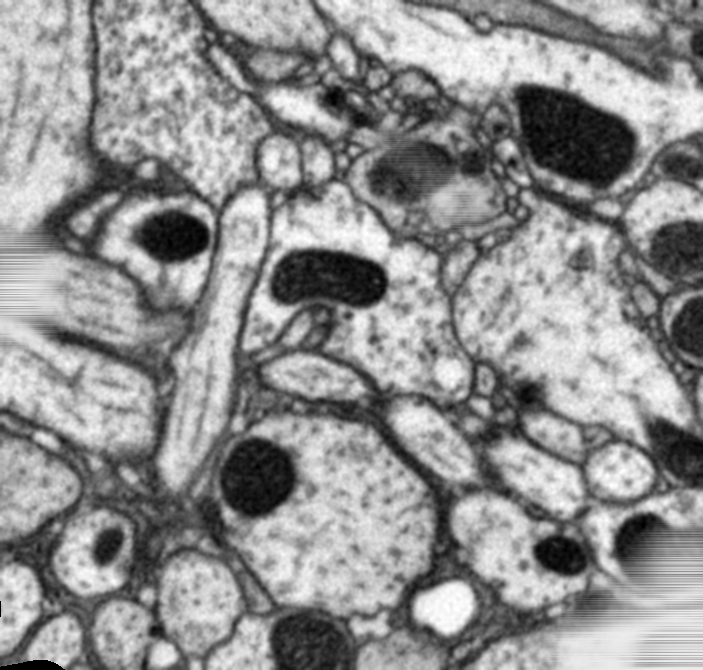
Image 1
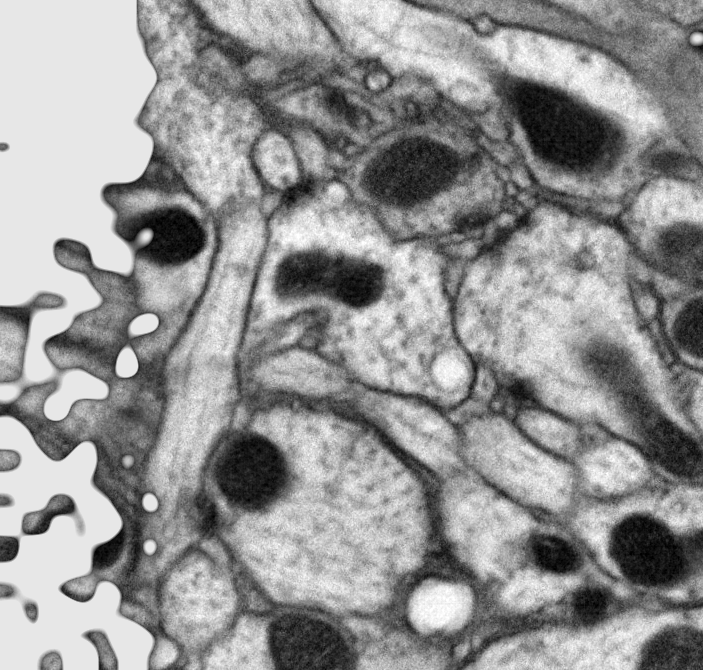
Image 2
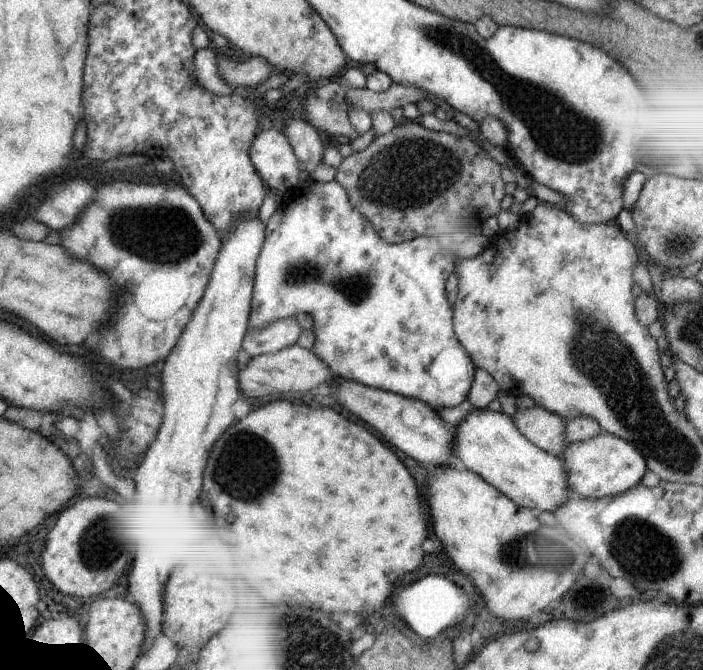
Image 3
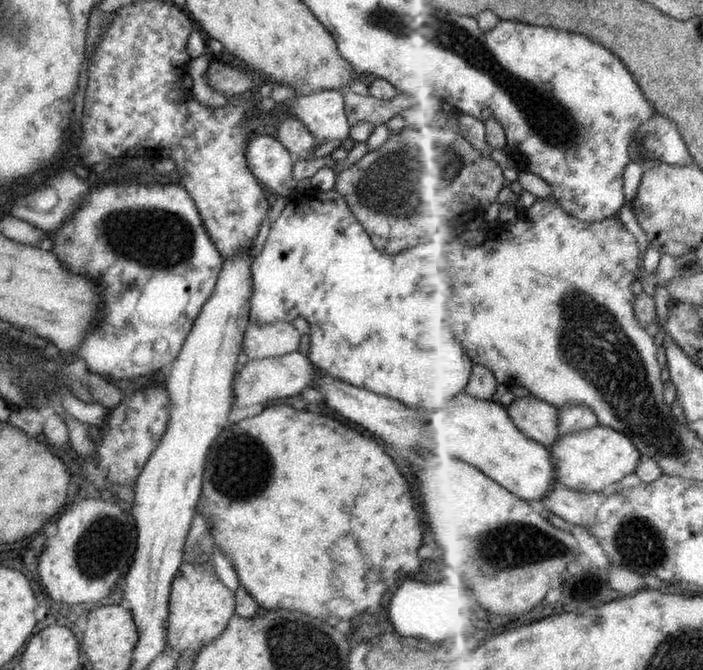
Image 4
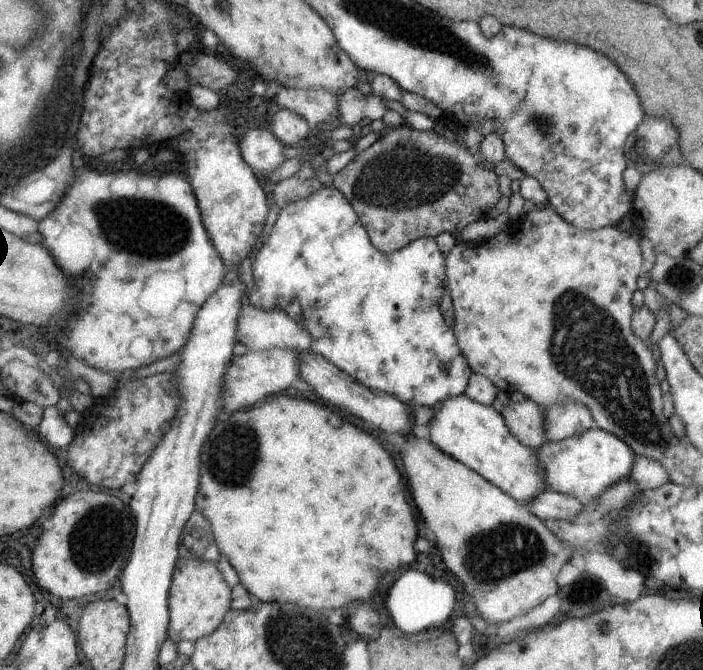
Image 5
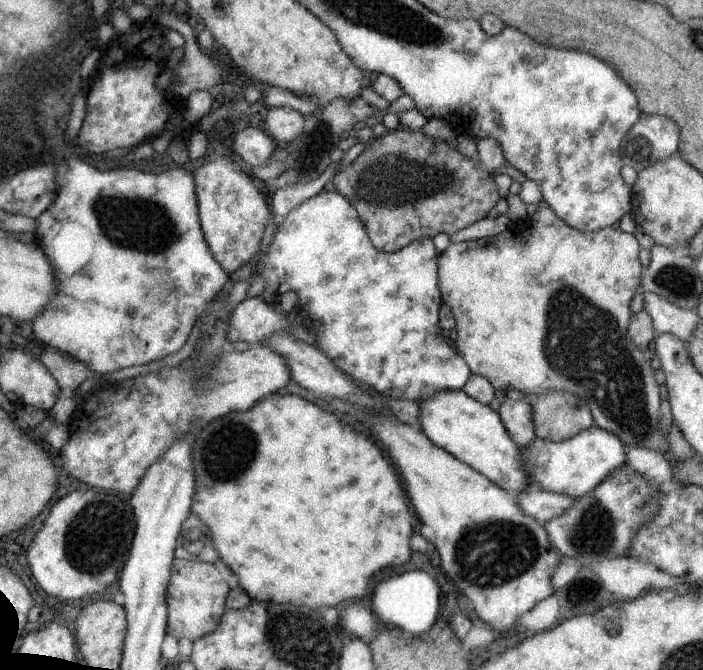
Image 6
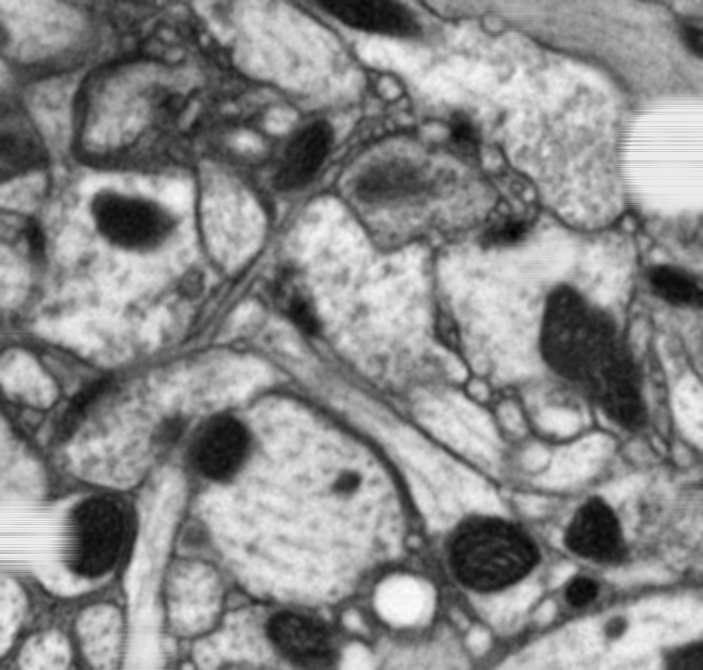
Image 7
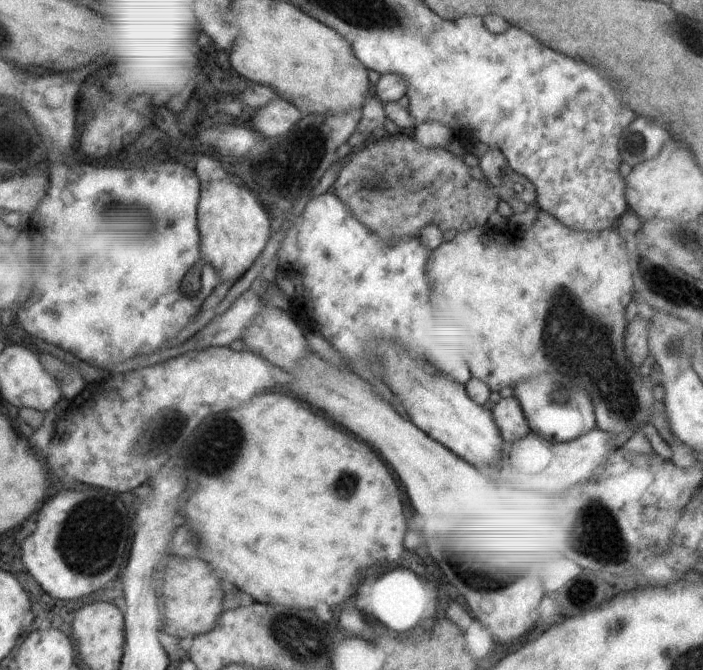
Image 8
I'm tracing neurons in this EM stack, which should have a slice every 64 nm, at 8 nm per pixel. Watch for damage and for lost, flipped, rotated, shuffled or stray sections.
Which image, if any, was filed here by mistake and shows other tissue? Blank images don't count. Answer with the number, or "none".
none

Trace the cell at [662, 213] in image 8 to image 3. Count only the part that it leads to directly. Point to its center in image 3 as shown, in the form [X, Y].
[674, 220]

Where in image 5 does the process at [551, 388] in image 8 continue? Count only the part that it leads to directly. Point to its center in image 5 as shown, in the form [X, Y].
[565, 420]

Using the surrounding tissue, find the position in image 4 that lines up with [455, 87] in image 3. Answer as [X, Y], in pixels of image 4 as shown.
[454, 81]

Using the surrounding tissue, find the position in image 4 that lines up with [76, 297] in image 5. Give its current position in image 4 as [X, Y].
[77, 303]

